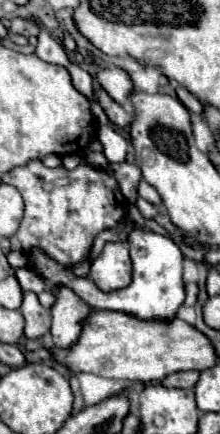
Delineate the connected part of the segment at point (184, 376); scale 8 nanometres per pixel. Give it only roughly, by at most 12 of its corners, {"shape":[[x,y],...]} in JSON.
{"shape":[[175,372],[161,380],[167,388],[193,388],[199,372]]}

